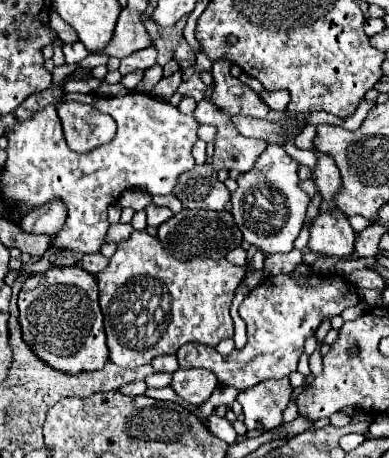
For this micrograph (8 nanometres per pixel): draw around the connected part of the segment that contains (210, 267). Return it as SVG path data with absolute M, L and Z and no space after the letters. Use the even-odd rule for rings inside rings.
M133 231L127 241L117 245L117 251L109 259L107 269L97 275L99 305L105 315L105 333L111 361L125 369L137 369L151 363L159 355L177 353L177 349L185 343L197 341L209 347L217 347L219 341L233 337L233 319L229 315L229 307L245 273L245 265L237 267L227 259L179 261L163 249L157 237L151 237L147 231Z

